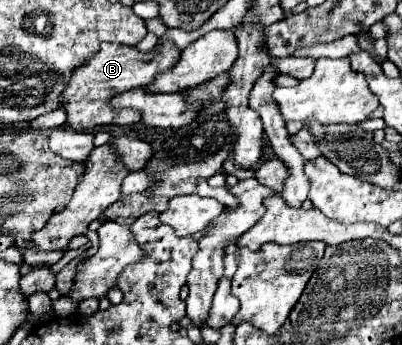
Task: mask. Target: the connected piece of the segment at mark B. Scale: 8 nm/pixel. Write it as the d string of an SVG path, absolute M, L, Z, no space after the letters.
M102 43L102 47L86 59L86 63L78 65L72 71L70 81L66 83L60 99L60 109L68 113L64 127L74 131L88 131L100 125L134 125L138 123L138 111L134 109L112 109L108 107L108 99L116 93L130 91L134 87L142 87L154 81L154 75L170 69L178 61L180 53L174 45L166 45L158 55L138 53L134 47L118 45L118 43Z

